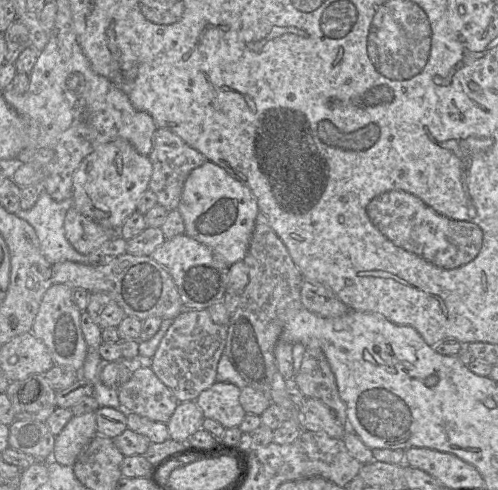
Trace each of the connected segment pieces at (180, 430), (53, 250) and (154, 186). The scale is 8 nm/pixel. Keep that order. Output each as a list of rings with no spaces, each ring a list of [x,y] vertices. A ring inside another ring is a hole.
[[[196,401],[180,402],[167,422],[170,438],[178,442],[188,439],[203,428],[204,415]]]
[[[41,189],[31,209],[21,209],[15,213],[34,228],[41,251],[50,262],[89,263],[88,256],[77,252],[65,237],[64,220],[72,206],[72,198],[57,202]]]
[[[158,128],[155,131],[152,138],[152,150],[148,157],[152,164],[149,190],[156,195],[157,204],[165,207],[169,212],[177,209],[185,180],[193,169],[206,162],[206,157],[166,128]]]

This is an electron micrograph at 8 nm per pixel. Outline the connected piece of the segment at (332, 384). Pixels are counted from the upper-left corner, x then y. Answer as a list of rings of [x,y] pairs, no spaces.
[[[306,348],[294,380],[306,398],[321,400],[334,411],[345,430],[349,430],[347,406],[340,398],[335,375],[320,348]]]

